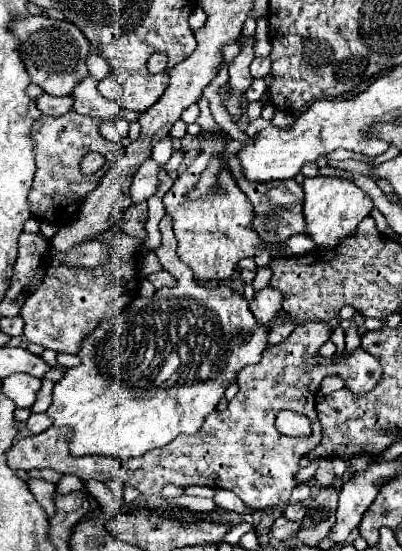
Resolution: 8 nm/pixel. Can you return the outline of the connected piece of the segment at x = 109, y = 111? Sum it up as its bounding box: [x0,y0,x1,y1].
[73,75,119,119]

